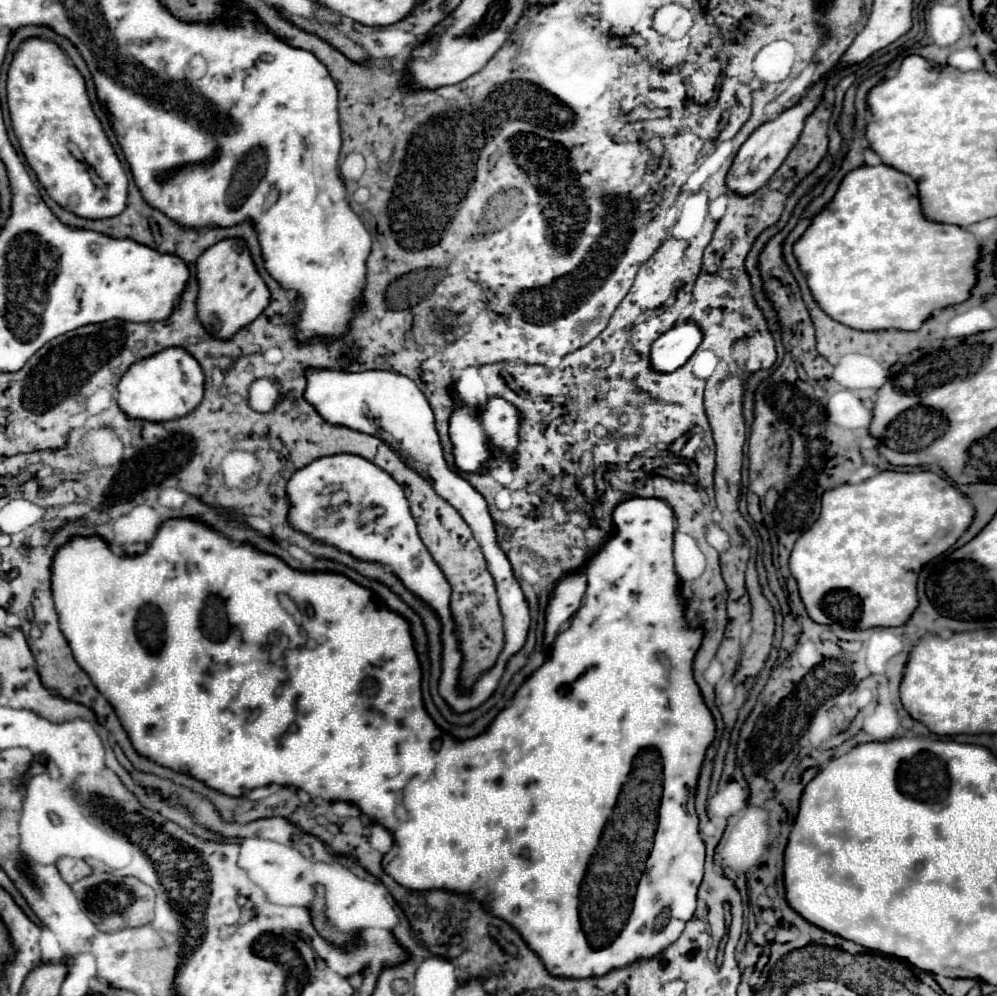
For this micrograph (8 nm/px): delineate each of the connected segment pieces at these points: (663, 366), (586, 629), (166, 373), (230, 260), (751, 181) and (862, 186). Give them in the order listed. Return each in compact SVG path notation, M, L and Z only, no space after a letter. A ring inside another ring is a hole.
M688 321L678 327L672 327L654 341L650 349L650 367L656 373L670 373L682 367L690 355L702 343L702 331L696 323Z
M662 499L622 501L614 509L614 527L616 527L616 533L604 543L604 547L580 571L570 573L558 581L554 595L546 609L546 637L544 637L544 643L548 645L546 663L516 691L512 705L506 707L494 719L492 727L488 727L488 731L482 733L480 737L468 739L468 741L454 741L450 735L442 733L432 723L432 719L426 715L424 705L422 705L422 693L420 693L420 679L422 679L420 663L412 647L410 625L400 615L392 613L386 607L378 607L368 589L346 579L344 575L294 571L278 557L260 553L250 545L234 545L232 541L228 541L226 537L218 535L214 529L202 523L194 523L190 519L168 519L158 529L150 549L134 557L116 557L110 551L110 547L104 543L104 539L100 537L90 537L90 539L76 537L64 547L60 547L54 557L52 597L60 613L60 629L72 647L76 663L90 675L94 687L98 687L104 699L114 707L138 755L166 769L172 769L178 773L186 771L188 775L196 777L210 789L220 791L230 797L242 797L256 787L276 783L276 785L292 785L296 789L302 789L310 797L352 803L366 817L376 817L376 821L392 833L394 845L384 855L382 867L386 867L386 873L398 885L410 887L412 891L442 889L442 891L474 895L478 903L486 903L486 911L490 911L490 915L498 915L500 919L506 919L506 923L510 923L522 935L522 939L526 939L526 943L530 943L530 947L534 947L534 951L542 955L542 963L550 967L550 975L562 977L562 979L586 979L586 977L602 977L614 969L628 967L630 963L636 963L638 959L650 959L654 955L660 955L670 943L678 939L684 925L692 919L694 909L696 909L696 893L698 893L698 887L704 875L704 853L706 853L704 841L700 839L700 833L698 833L698 817L694 813L694 793L696 793L696 779L700 775L704 753L708 745L712 743L714 729L716 729L714 719L708 707L704 705L700 689L692 677L692 659L694 659L696 649L700 647L702 629L688 627L684 611L682 611L684 603L678 593L678 579L676 579L674 559L672 559L672 535L674 535L676 519L674 519L670 505ZM270 593L288 595L296 605L300 605L302 611L306 605L312 607L312 615L308 613L304 615L306 637L294 635L294 639L288 639L288 645L284 651L284 653L294 651L294 649L300 651L298 667L270 663L270 639L268 639L270 633L268 633L268 627L260 627L260 617L258 617L258 601L262 595L270 595ZM622 783L624 787L636 787L636 789L650 787L646 791L646 793L652 793L650 803L658 803L660 811L658 811L658 821L656 821L658 827L654 827L656 837L652 833L652 837L644 837L652 841L632 843L628 857L618 853L618 859L614 859L612 847L610 845L604 847L600 835L602 835L604 823L608 821L618 801Z
M170 347L154 357L134 363L118 383L118 407L128 419L170 421L194 411L204 395L204 373L198 361L180 347Z
M224 239L204 251L196 263L198 279L198 321L216 339L230 339L242 327L250 325L270 303L270 293L258 275L252 257L238 239Z
M826 79L818 81L816 85L812 85L810 91L806 93L806 97L798 105L790 107L788 111L784 111L778 119L764 123L762 127L758 127L744 141L744 145L740 147L740 151L734 157L732 167L728 169L728 175L726 175L726 187L728 187L728 191L732 191L736 195L752 195L754 191L758 191L758 187L764 187L770 181L770 175L776 173L776 169L782 165L782 161L786 159L786 155L790 153L790 149L794 147L794 143L798 141L798 135L800 135L800 131L804 127L806 117L818 105L818 101L822 97L822 91L824 91L824 81Z
M862 165L850 173L844 175L836 195L830 199L830 203L814 215L812 223L808 225L808 229L802 233L802 237L794 243L792 247L794 257L798 261L800 271L806 275L810 293L814 295L814 301L818 303L818 307L822 307L822 311L826 311L826 315L830 315L834 321L858 329L858 331L878 331L878 329L902 329L902 331L916 331L930 315L934 309L944 309L956 303L962 303L970 297L970 289L976 283L976 259L980 255L980 245L976 241L976 237L972 233L968 233L966 229L958 227L958 225L942 225L942 223L930 223L924 219L924 215L920 213L920 201L918 201L918 187L916 181L912 177L908 177L906 173L900 173L888 165L876 165L876 167L868 167Z

